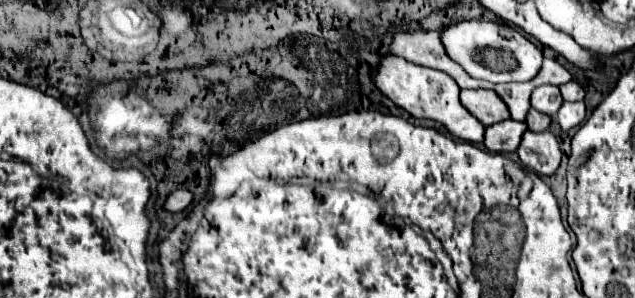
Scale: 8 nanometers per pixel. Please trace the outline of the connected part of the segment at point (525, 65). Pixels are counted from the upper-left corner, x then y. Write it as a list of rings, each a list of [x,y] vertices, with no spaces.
[[[459,20],[457,24],[449,24],[443,26],[439,32],[439,38],[443,40],[443,46],[447,50],[447,56],[455,62],[459,62],[459,66],[463,66],[463,70],[467,70],[467,74],[471,74],[473,78],[479,80],[487,80],[493,84],[507,84],[507,82],[527,82],[531,78],[535,78],[535,74],[539,72],[539,66],[543,62],[543,54],[541,50],[527,40],[527,36],[523,36],[519,30],[511,28],[507,22],[485,22],[485,20]]]

